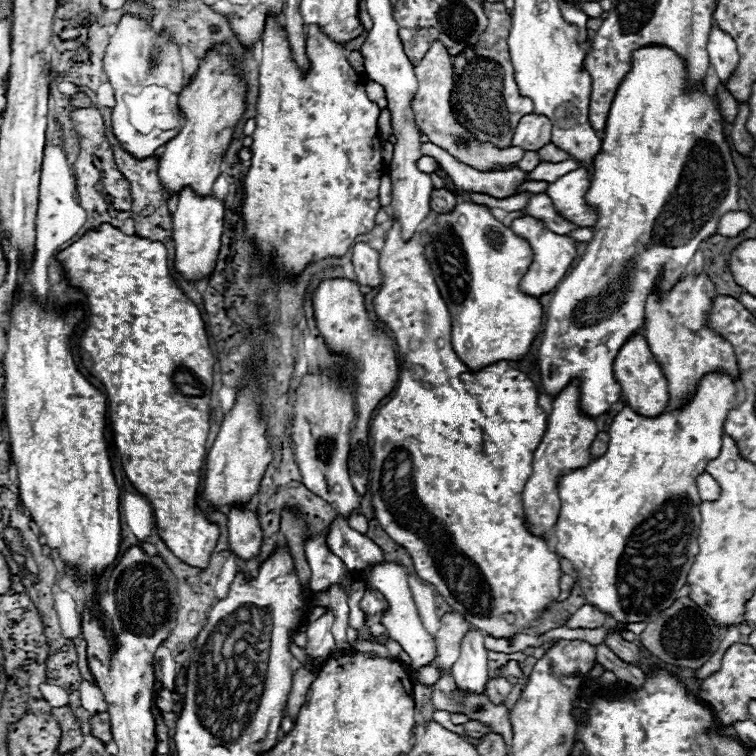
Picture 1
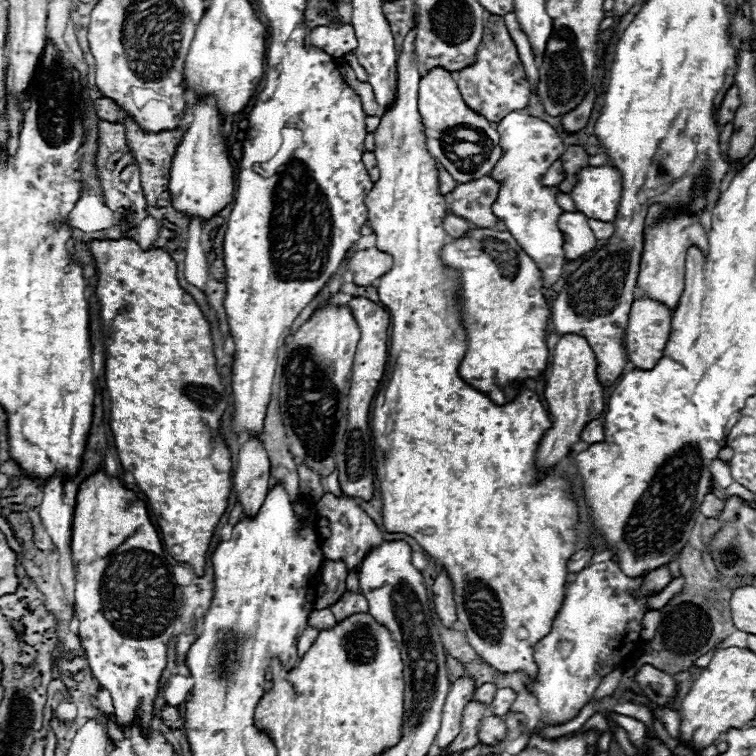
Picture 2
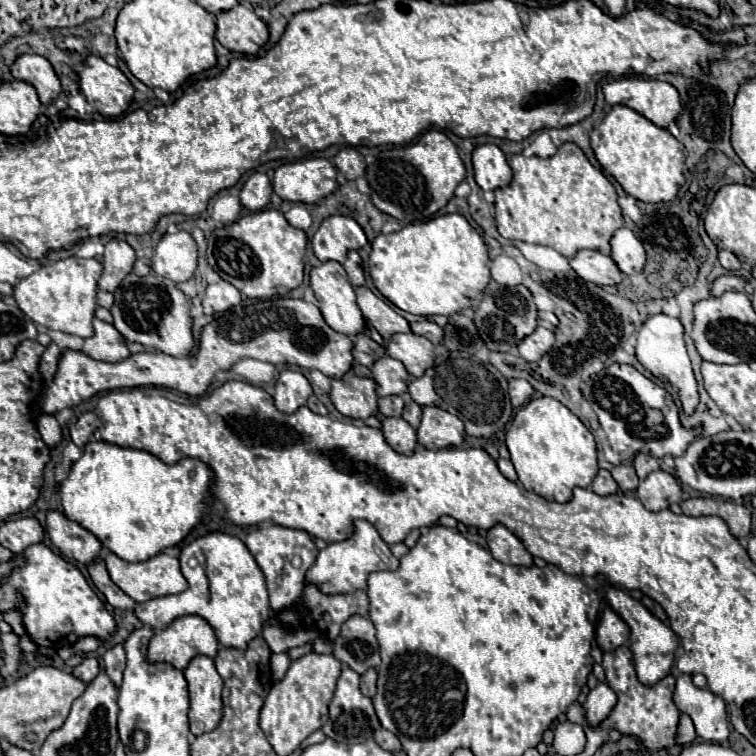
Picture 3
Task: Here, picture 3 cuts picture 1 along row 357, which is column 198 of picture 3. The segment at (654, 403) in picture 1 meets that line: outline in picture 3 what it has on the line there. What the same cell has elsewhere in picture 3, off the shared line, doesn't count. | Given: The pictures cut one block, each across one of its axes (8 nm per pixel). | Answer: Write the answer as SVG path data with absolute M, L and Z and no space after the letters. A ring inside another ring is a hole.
M182 616L150 638L146 660L168 662L174 668L184 670L190 658L198 654L212 658L216 650L218 640L212 626L200 616Z

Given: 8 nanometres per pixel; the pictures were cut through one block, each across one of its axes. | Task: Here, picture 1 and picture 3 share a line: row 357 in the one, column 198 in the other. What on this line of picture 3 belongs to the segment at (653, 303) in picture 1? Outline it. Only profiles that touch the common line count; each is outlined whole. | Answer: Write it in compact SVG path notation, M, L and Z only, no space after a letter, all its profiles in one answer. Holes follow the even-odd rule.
M194 656L184 670L184 678L190 692L190 732L198 736L214 730L222 718L222 678L212 658Z

